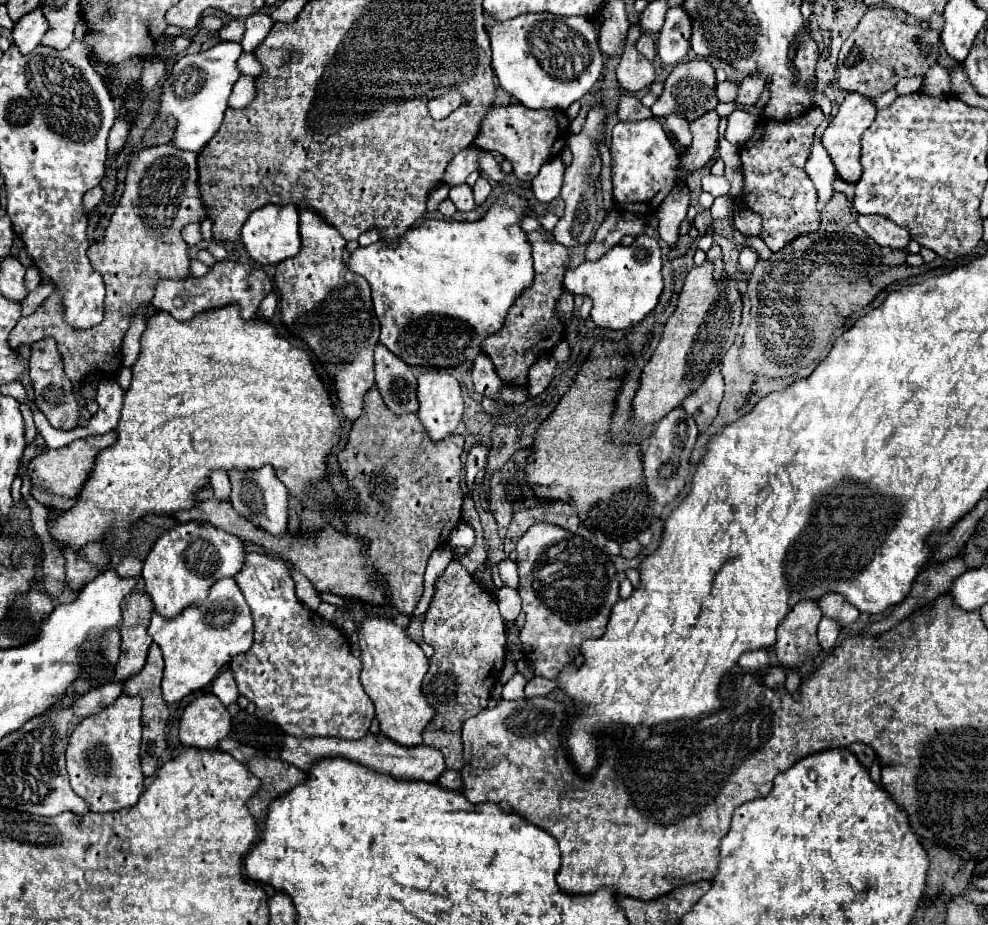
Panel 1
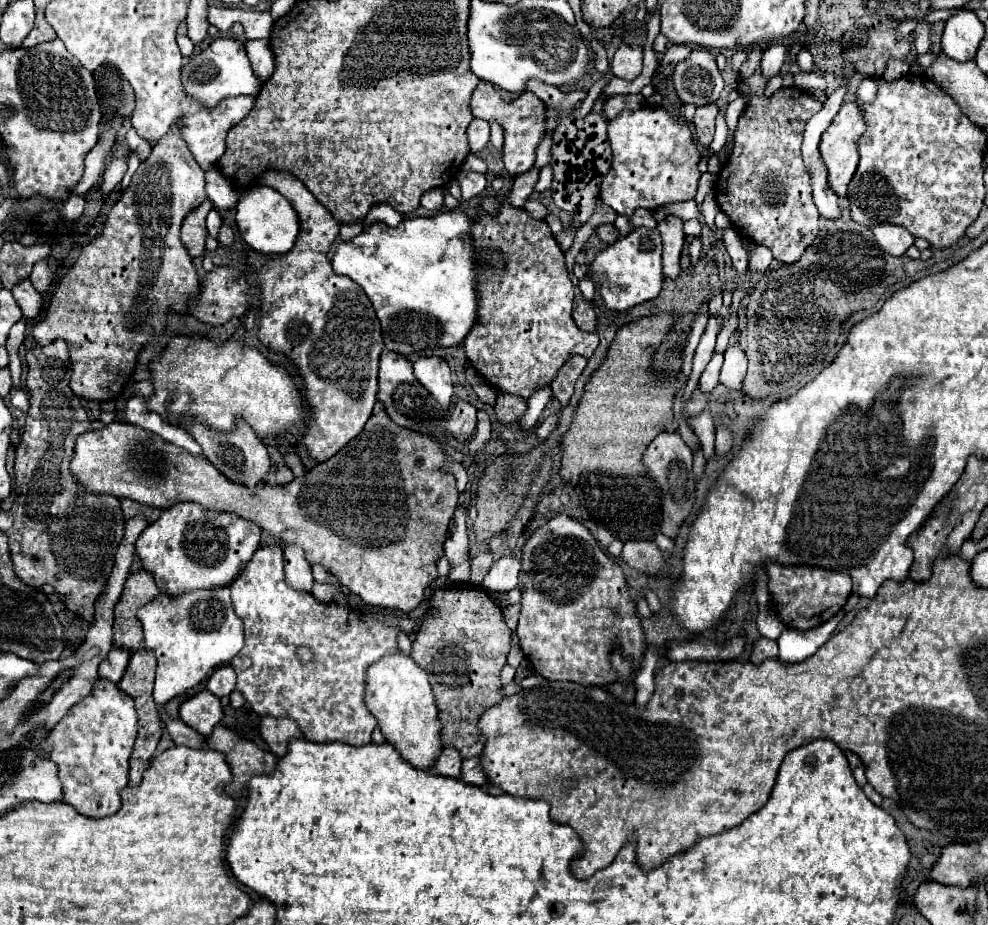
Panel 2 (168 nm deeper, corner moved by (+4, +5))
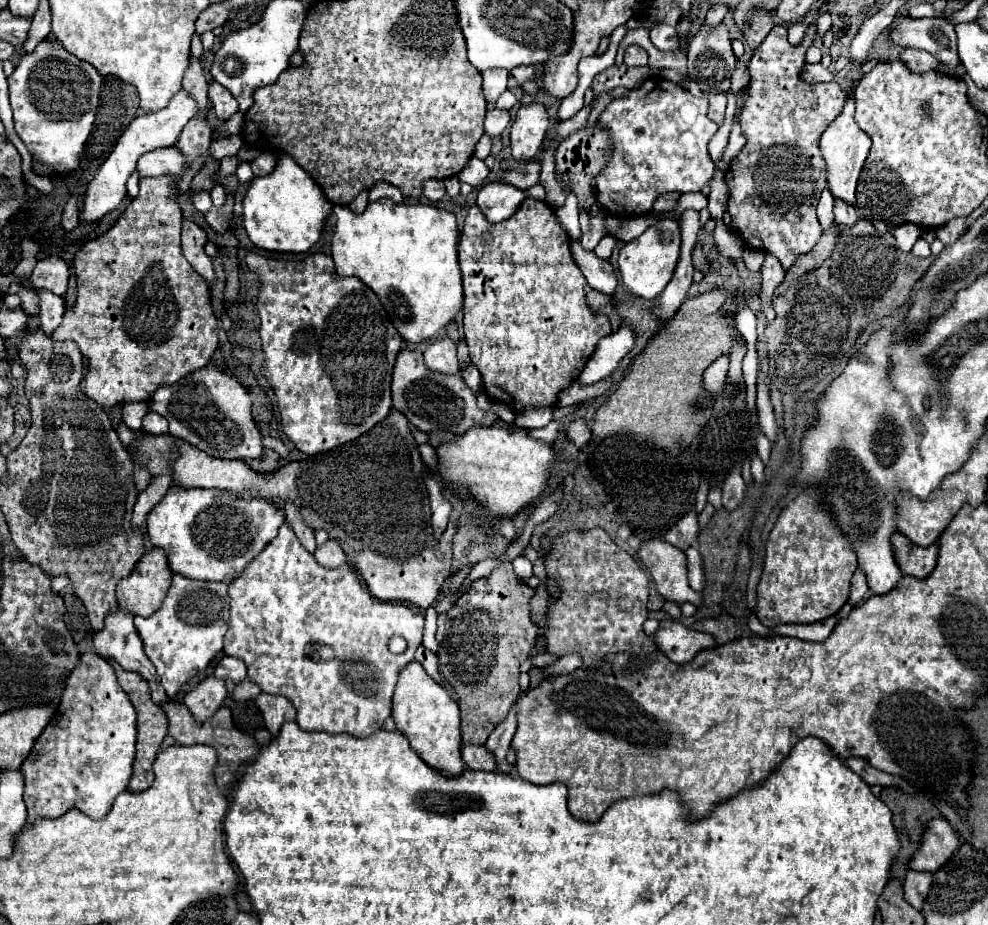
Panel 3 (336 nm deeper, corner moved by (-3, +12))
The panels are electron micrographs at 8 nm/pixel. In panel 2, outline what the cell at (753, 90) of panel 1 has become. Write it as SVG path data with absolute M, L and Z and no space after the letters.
M754 47L752 53L748 55L748 59L742 63L740 67L740 77L742 81L746 81L748 77L752 77L752 73L756 73L756 69L760 67L760 59L762 59L762 49L760 47Z

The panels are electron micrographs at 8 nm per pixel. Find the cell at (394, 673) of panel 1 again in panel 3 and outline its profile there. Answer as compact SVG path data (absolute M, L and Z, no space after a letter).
M411 662L401 670L399 682L393 696L393 718L397 730L407 736L411 748L421 756L421 760L445 776L459 776L465 770L461 758L461 718L459 706L449 698L447 690L439 686L419 662Z

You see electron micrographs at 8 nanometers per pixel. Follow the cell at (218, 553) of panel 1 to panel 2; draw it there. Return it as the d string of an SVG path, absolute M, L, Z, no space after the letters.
M178 503L170 509L164 509L160 519L148 525L136 541L136 553L142 561L144 571L148 571L160 593L168 595L182 595L200 589L216 589L228 585L250 561L252 553L260 547L260 527L252 521L240 519L232 513L218 513L206 511L196 503Z

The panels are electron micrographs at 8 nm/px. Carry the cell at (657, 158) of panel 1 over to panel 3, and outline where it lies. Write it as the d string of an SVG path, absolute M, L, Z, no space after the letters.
M661 76L647 78L639 88L629 90L599 116L599 124L611 130L611 162L595 180L595 198L603 212L613 218L649 214L657 196L667 192L697 192L715 172L707 144L717 124L707 118L707 96L691 96L679 84Z

